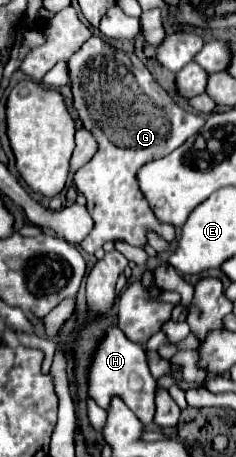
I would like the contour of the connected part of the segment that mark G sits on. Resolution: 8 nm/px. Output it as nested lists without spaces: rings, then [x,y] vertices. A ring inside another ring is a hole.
[[[93,35],[87,43],[83,43],[81,51],[77,51],[77,55],[71,55],[67,59],[67,71],[69,71],[71,93],[73,93],[73,109],[79,117],[79,121],[83,123],[83,127],[97,139],[97,145],[99,145],[97,155],[93,155],[93,159],[85,167],[75,171],[75,175],[73,175],[77,189],[87,199],[89,215],[95,221],[93,231],[81,241],[81,249],[85,253],[93,255],[97,249],[103,247],[105,241],[113,241],[113,239],[125,239],[129,245],[143,247],[147,243],[145,229],[153,229],[165,241],[173,241],[175,239],[175,227],[157,223],[153,211],[149,209],[145,197],[141,195],[141,191],[137,187],[135,173],[137,173],[137,167],[141,167],[143,163],[147,163],[151,159],[159,159],[159,157],[167,155],[169,151],[173,151],[175,147],[183,145],[195,131],[199,131],[205,125],[205,119],[201,115],[183,111],[161,89],[161,85],[151,77],[149,69],[141,63],[141,59],[137,55],[123,53],[121,49],[109,45],[101,37]]]

